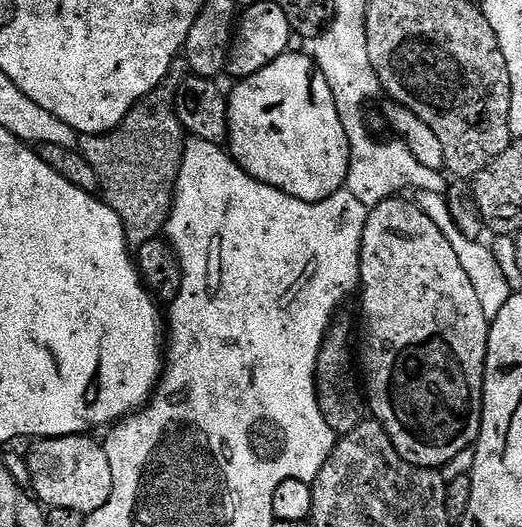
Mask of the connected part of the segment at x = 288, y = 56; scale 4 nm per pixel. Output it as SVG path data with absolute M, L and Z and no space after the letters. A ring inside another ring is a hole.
M286 52L283 57L278 57L272 63L268 63L268 67L256 71L256 75L241 78L235 84L238 86L232 91L229 90L226 106L228 152L234 158L234 162L237 163L239 169L243 169L245 173L252 175L252 179L256 179L260 183L268 183L268 187L276 187L280 191L284 191L284 195L292 195L301 201L323 201L328 199L328 195L340 192L346 184L346 176L350 166L350 144L348 143L348 135L344 135L344 123L340 123L340 115L336 111L336 99L332 99L332 87L328 87L328 79L324 79L324 75L314 64L313 56L306 54L305 57L302 53L294 52Z

